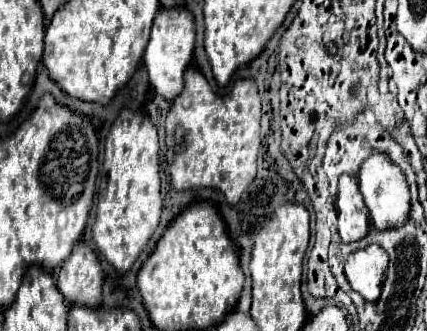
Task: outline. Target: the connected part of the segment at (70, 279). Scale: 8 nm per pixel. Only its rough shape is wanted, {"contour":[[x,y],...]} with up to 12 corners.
{"contour":[[78,241],[58,269],[70,303],[100,305],[102,265]]}

